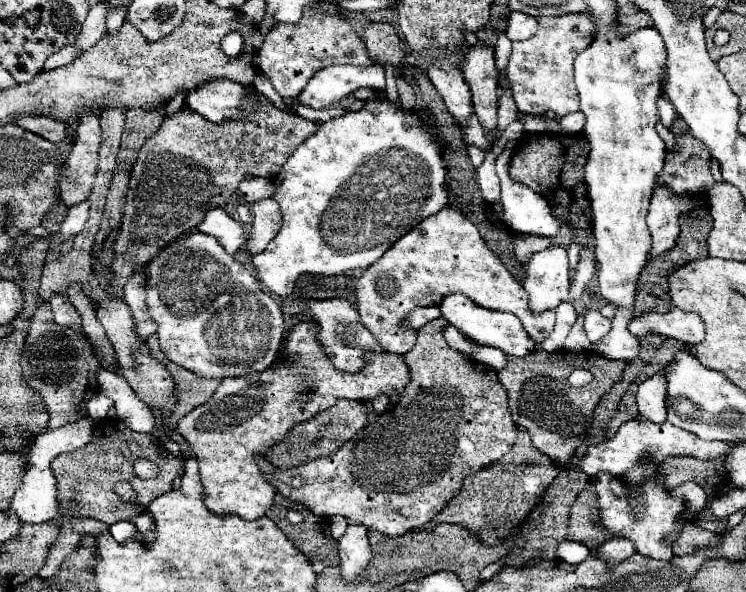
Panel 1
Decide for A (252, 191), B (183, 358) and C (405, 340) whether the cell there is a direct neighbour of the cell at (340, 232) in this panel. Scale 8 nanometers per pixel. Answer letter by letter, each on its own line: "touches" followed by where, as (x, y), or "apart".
A: touches (272, 187)
B: touches (262, 286)
C: touches (405, 233)

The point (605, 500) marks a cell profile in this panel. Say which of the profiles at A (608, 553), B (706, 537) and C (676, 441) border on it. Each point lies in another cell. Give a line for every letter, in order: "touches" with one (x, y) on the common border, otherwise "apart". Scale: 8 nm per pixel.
A: touches (628, 540)
B: touches (675, 540)
C: touches (639, 465)

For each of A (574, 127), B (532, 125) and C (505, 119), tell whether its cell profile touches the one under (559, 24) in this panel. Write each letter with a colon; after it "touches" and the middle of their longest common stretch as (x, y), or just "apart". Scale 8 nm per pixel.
A: touches (569, 113)
B: touches (534, 114)
C: touches (515, 102)

